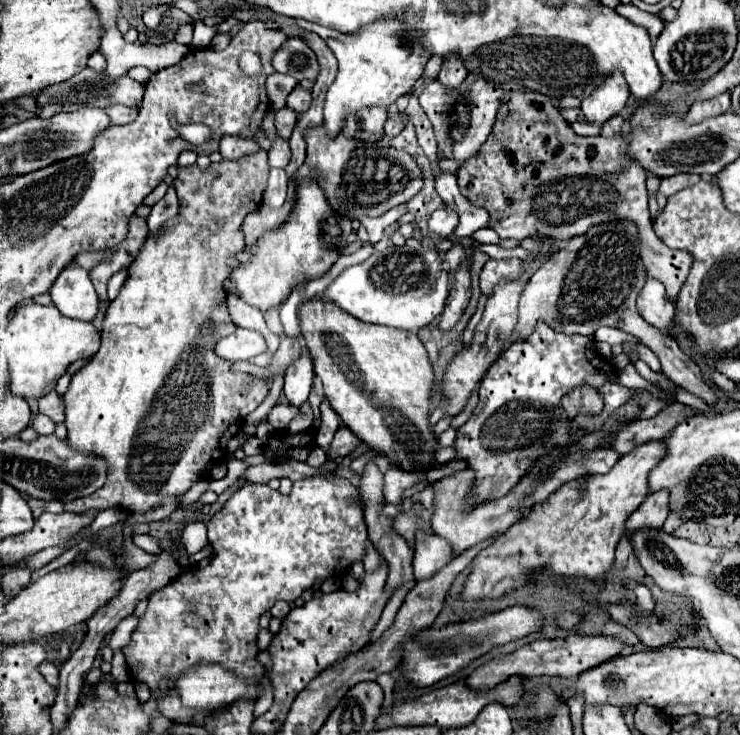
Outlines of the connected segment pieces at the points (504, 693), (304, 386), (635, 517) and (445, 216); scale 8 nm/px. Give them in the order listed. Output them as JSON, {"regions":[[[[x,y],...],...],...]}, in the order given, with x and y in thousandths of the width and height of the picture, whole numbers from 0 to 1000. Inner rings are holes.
{"regions":[[[[688,922],[685,928],[677,928],[666,936],[666,955],[677,955],[682,961],[696,961],[696,958],[701,958],[704,944],[707,944],[704,925]]],[[[409,482],[409,487],[404,487],[404,493],[399,493],[399,498],[393,503],[388,503],[385,509],[385,539],[396,552],[407,552],[409,547],[415,547],[418,533],[420,533],[420,522],[423,522],[423,487],[418,482]]],[[[877,672],[869,686],[847,705],[845,710],[845,729],[853,732],[855,724],[877,718],[877,721],[893,721],[896,710],[901,707],[901,672]]],[[[599,280],[588,291],[582,291],[577,307],[580,307],[580,318],[591,318],[593,327],[604,327],[607,318],[612,318],[615,313],[615,291],[609,291],[604,280]]]]}

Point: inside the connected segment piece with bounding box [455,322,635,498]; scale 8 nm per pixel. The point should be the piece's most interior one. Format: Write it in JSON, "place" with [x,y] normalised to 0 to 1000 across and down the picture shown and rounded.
{"place":[703,535]}

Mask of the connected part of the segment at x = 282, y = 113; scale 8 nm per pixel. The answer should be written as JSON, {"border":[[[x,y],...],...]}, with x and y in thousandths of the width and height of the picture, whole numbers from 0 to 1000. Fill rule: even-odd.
{"border":[[[380,147],[380,150],[372,152],[372,174],[374,174],[374,182],[382,190],[393,188],[399,166],[401,166],[401,155],[396,150],[391,150],[391,147]]]}

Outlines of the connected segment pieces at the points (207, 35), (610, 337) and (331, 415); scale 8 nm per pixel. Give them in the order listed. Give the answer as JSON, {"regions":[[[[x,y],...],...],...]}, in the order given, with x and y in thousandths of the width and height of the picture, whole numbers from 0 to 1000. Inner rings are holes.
{"regions":[[[[264,30],[264,46],[261,46],[261,65],[274,65],[285,60],[285,52],[291,49],[291,38],[277,35],[274,30]]],[[[811,444],[803,453],[803,461],[805,464],[819,465],[826,471],[841,467],[862,468],[862,460],[823,444]]],[[[436,544],[436,547],[434,547],[434,580],[431,580],[431,585],[428,585],[428,604],[431,604],[434,610],[442,612],[442,607],[445,607],[445,601],[447,601],[453,585],[458,582],[458,577],[461,577],[458,566],[450,561],[450,555],[445,552],[445,547]]]]}

